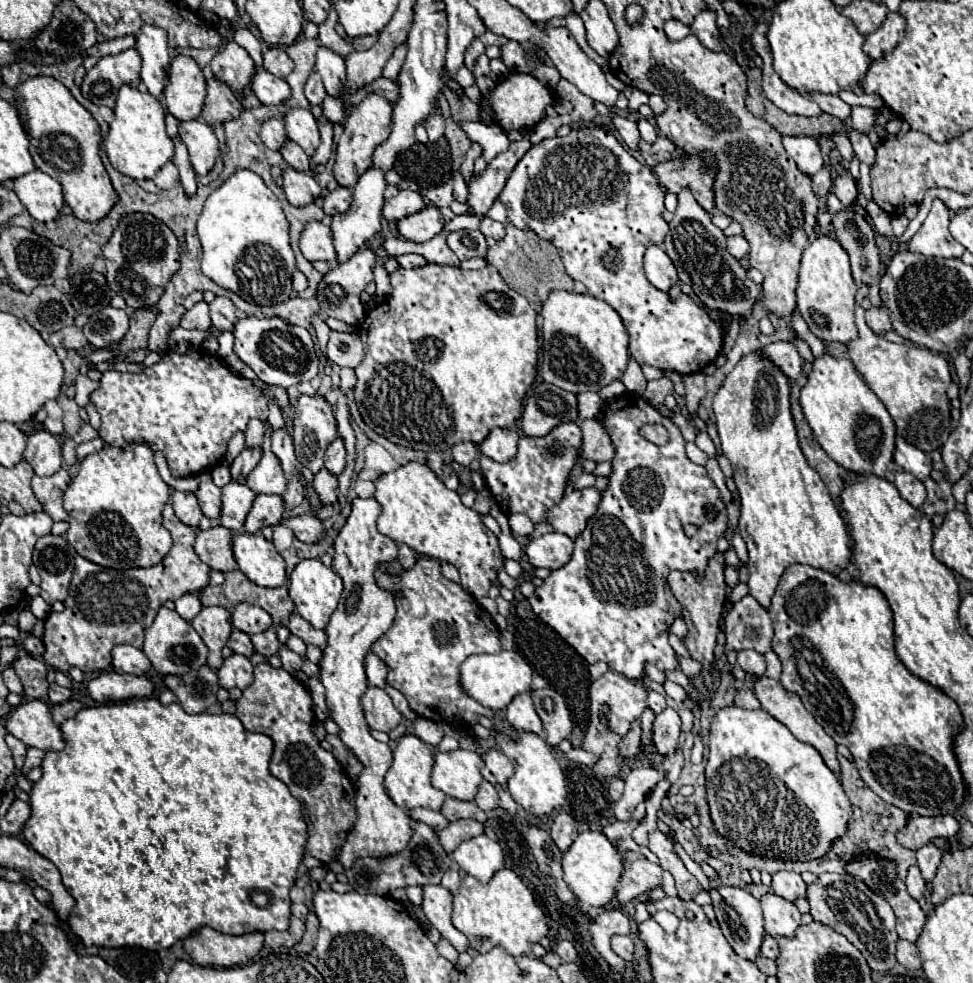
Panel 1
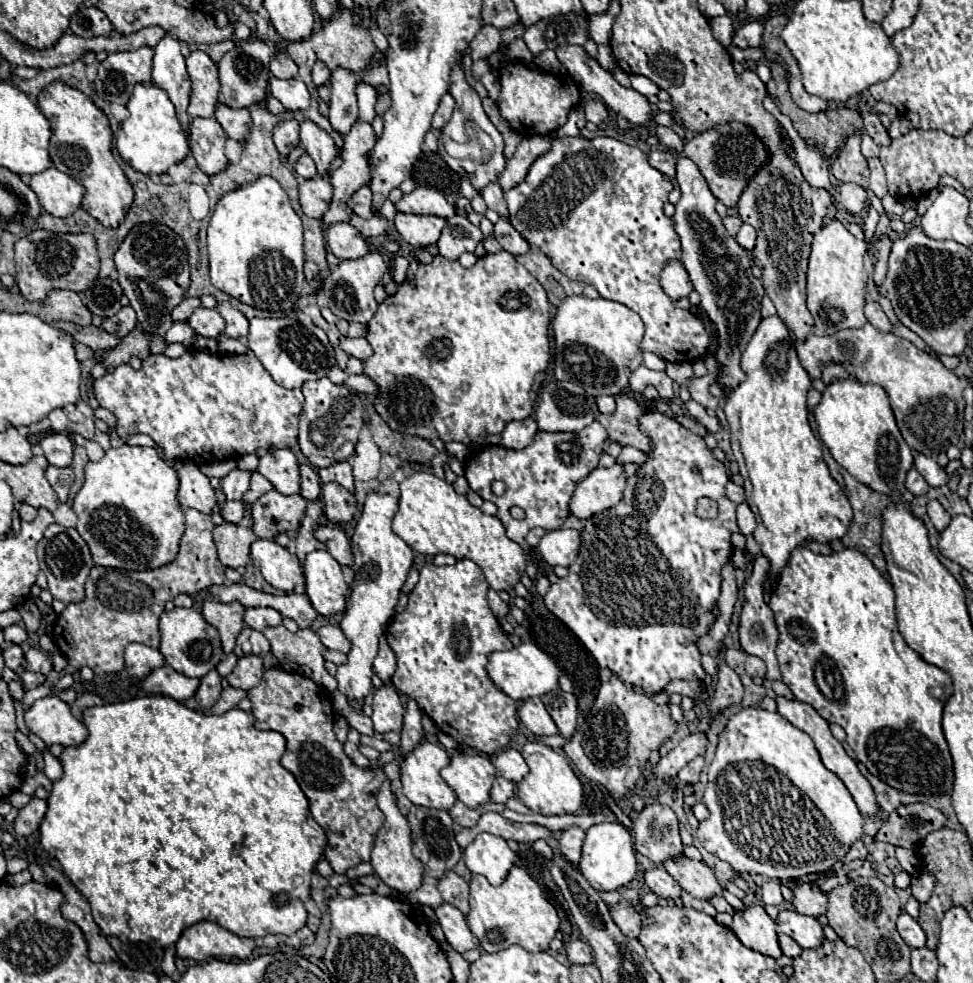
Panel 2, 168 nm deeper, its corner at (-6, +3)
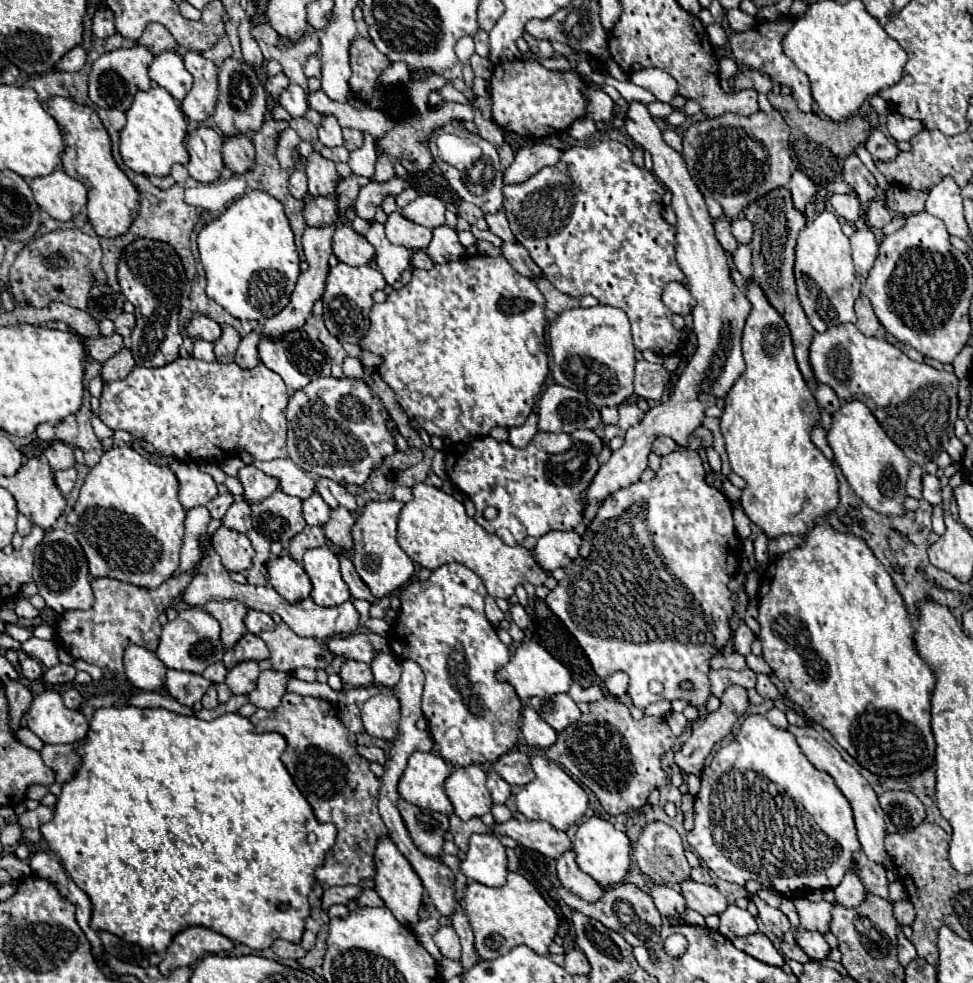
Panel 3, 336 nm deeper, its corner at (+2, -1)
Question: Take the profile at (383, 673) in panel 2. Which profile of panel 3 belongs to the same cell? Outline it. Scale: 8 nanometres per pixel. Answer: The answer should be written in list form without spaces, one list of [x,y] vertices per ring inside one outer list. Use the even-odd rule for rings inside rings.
[[[378,653],[372,659],[370,669],[376,687],[394,687],[400,681],[400,661],[392,653]]]

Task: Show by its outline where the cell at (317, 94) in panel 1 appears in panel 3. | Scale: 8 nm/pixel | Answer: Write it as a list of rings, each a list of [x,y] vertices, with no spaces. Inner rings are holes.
[[[310,55],[306,65],[304,65],[304,73],[306,77],[320,77],[320,59],[318,55]]]

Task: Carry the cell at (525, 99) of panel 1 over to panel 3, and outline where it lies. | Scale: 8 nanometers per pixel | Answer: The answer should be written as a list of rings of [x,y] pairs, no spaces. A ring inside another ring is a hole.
[[[506,61],[494,69],[490,79],[494,123],[530,139],[566,131],[576,119],[584,117],[584,89],[584,79],[574,71],[548,71],[538,61]]]

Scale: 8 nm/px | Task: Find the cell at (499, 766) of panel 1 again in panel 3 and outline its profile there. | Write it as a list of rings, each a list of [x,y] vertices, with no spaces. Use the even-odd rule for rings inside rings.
[[[516,749],[508,751],[494,763],[494,771],[510,785],[526,785],[534,779],[534,771],[530,769],[528,757]]]

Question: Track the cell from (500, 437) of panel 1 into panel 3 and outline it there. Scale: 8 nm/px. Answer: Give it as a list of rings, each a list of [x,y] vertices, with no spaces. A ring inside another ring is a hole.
[[[532,413],[522,427],[512,427],[512,429],[508,431],[508,441],[510,441],[514,447],[526,447],[526,445],[532,441],[534,433],[538,431],[538,429],[536,429],[536,423],[538,423],[538,417],[536,417],[536,413]]]

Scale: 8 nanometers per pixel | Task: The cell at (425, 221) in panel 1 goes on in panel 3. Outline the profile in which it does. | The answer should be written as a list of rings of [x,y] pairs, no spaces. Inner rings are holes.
[[[398,211],[388,215],[388,221],[384,223],[384,227],[386,227],[386,237],[390,243],[402,245],[412,251],[426,249],[428,243],[432,241],[432,229],[418,225],[414,221],[408,221]]]

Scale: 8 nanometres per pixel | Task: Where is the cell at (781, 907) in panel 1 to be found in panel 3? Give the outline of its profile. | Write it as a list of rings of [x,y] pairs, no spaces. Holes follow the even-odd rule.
[[[798,929],[796,933],[796,945],[812,959],[824,959],[830,951],[828,943],[824,941],[824,937],[816,931],[806,931],[806,929]]]

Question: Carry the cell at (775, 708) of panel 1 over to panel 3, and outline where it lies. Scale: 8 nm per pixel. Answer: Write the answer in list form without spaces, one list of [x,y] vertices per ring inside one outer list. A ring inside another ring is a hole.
[[[790,725],[788,731],[796,737],[802,753],[808,757],[808,761],[820,769],[820,771],[826,771],[836,787],[844,793],[844,797],[850,801],[852,805],[852,811],[854,811],[854,823],[856,823],[856,831],[858,831],[858,839],[860,839],[860,845],[862,845],[862,851],[866,853],[868,859],[876,861],[876,863],[882,863],[886,869],[892,869],[892,861],[888,859],[886,855],[886,849],[884,849],[884,837],[886,837],[886,823],[884,823],[884,811],[880,809],[880,803],[878,803],[878,797],[874,793],[874,789],[870,787],[870,783],[852,767],[848,765],[842,755],[812,727],[796,727],[796,725]]]

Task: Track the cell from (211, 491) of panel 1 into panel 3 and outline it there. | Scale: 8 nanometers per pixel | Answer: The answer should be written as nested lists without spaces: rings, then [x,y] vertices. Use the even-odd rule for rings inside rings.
[[[232,503],[230,509],[226,511],[226,515],[222,517],[222,525],[240,533],[246,533],[252,527],[252,519],[250,519],[250,507],[248,503]]]

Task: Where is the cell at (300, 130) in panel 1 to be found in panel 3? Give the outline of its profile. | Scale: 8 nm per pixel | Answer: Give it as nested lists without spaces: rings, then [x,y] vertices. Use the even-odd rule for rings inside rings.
[[[312,151],[306,157],[306,173],[310,195],[334,195],[334,187],[340,177],[332,161],[324,159],[318,151]]]

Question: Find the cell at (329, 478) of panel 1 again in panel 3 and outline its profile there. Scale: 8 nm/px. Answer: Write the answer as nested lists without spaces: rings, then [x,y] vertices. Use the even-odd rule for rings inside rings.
[[[344,507],[330,509],[330,519],[324,525],[326,539],[344,551],[352,551],[352,535],[350,535],[352,525],[354,525],[354,519],[348,509]]]

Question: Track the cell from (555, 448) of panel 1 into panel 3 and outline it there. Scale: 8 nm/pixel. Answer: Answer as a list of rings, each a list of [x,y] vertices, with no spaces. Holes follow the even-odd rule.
[[[578,429],[576,433],[542,433],[530,441],[528,447],[516,449],[508,441],[494,441],[492,437],[480,437],[464,443],[450,445],[446,453],[446,473],[450,481],[464,491],[476,505],[476,523],[488,533],[496,533],[506,545],[520,545],[526,535],[542,537],[548,531],[572,531],[584,513],[582,493],[590,485],[592,477],[600,469],[598,453],[602,451],[602,439],[592,429]],[[492,505],[498,509],[494,521],[484,519],[484,509]]]

